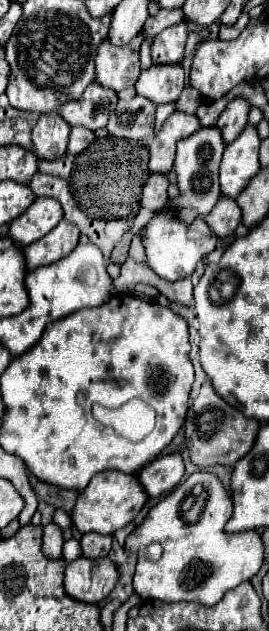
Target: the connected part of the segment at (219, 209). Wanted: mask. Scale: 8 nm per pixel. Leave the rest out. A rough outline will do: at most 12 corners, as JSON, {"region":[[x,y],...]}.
{"region":[[220,195],[204,219],[218,237],[234,233],[242,211],[234,199]]}

